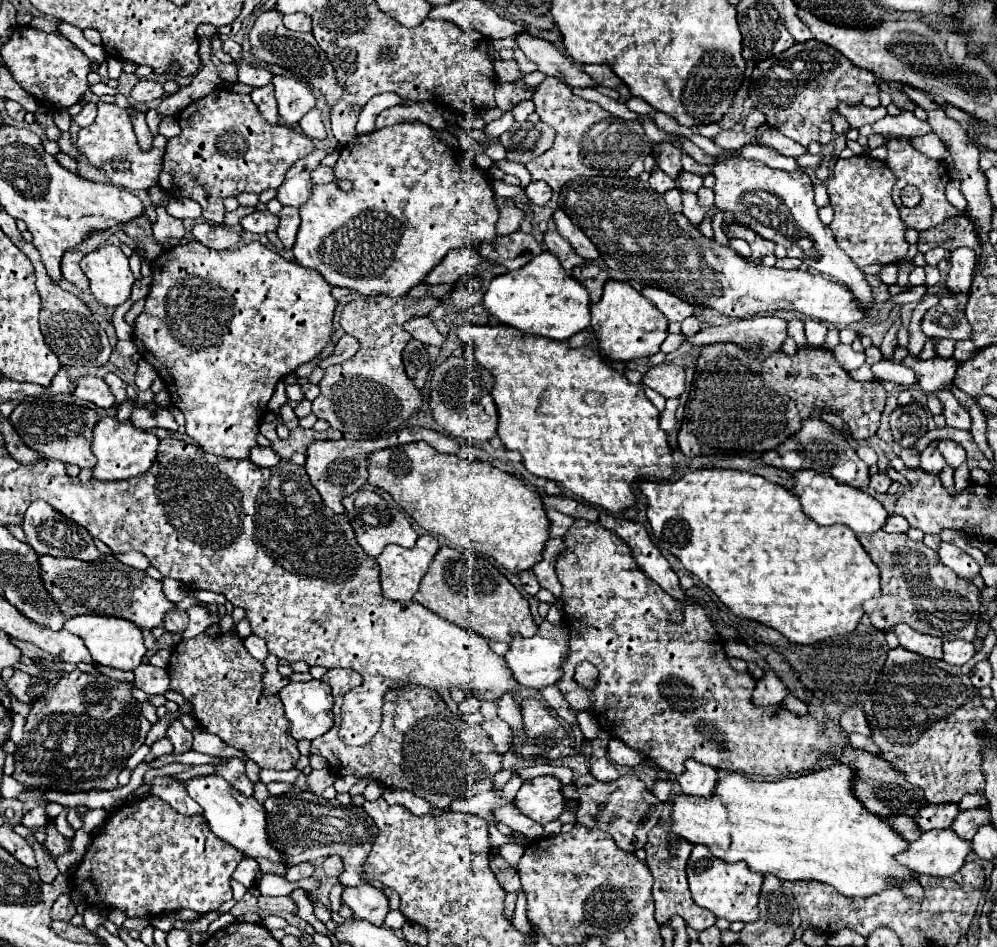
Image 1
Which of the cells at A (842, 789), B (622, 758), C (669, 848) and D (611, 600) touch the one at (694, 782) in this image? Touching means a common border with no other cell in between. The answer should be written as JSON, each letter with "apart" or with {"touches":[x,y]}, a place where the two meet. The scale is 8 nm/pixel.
{"A":{"touches":[701,796]},"B":"apart","C":"apart","D":{"touches":[697,761]}}

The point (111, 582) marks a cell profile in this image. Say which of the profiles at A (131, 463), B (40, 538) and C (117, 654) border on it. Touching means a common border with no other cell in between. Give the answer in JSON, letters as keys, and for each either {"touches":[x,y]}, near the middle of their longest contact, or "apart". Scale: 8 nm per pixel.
{"A":"apart","B":{"touches":[70,557]},"C":{"touches":[107,615]}}

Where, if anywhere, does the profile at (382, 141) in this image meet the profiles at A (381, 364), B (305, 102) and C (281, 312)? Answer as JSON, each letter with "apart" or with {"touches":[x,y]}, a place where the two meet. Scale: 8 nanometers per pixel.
{"A":{"touches":[383,295]},"B":"apart","C":{"touches":[316,270]}}

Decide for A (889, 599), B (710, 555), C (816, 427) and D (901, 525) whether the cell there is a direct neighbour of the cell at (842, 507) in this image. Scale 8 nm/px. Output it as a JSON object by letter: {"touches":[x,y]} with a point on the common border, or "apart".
{"A":{"touches":[869,533]},"B":{"touches":[814,521]},"C":{"touches":[830,476]},"D":{"touches":[885,521]}}

